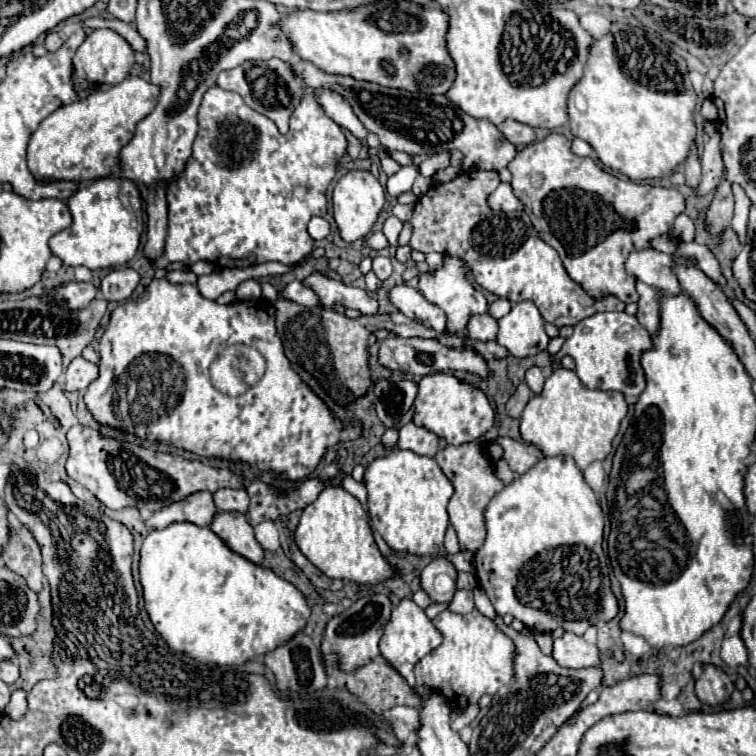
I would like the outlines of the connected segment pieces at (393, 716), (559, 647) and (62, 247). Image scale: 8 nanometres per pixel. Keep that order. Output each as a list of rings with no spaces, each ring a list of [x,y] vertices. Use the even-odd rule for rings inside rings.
[[[396,705],[396,707],[386,709],[384,717],[400,741],[406,741],[408,735],[412,735],[420,725],[418,711],[414,707],[406,707],[406,705]]]
[[[564,633],[562,637],[554,639],[552,657],[562,667],[570,667],[570,669],[596,667],[600,663],[600,653],[598,653],[596,645],[584,641],[582,637],[578,637],[574,633]]]
[[[120,177],[96,179],[90,185],[82,185],[70,199],[72,225],[50,239],[50,249],[64,265],[84,265],[88,269],[108,269],[126,265],[140,245],[145,230],[142,203],[138,187]]]

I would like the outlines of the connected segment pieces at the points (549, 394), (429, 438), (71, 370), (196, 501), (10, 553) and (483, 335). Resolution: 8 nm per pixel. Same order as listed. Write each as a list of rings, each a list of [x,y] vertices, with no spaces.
[[[558,367],[546,379],[542,393],[532,395],[526,403],[520,417],[522,439],[538,447],[544,455],[570,455],[580,469],[586,469],[592,461],[602,461],[612,451],[612,439],[626,413],[628,403],[622,393],[590,391],[580,385],[572,369]]]
[[[406,423],[398,431],[398,447],[400,449],[410,449],[418,455],[434,457],[438,453],[438,437],[434,433],[428,433],[426,429],[416,427],[414,423]]]
[[[74,357],[66,367],[66,389],[68,391],[84,391],[92,379],[96,379],[98,365],[86,361],[84,357]]]
[[[198,491],[198,493],[188,495],[182,501],[162,507],[144,523],[148,529],[164,529],[170,523],[178,523],[178,521],[190,521],[190,523],[206,527],[210,525],[214,515],[216,515],[216,505],[212,501],[212,493]]]
[[[22,527],[18,533],[10,533],[2,549],[2,561],[10,571],[22,575],[32,591],[42,589],[42,555],[30,529]]]
[[[484,313],[484,315],[472,315],[468,323],[468,337],[474,341],[494,341],[498,333],[498,321]]]

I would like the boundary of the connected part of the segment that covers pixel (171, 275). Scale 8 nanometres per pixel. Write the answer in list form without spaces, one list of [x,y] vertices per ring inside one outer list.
[[[168,271],[166,279],[168,279],[170,283],[182,285],[182,283],[196,283],[198,277],[196,277],[192,271],[188,271],[188,273],[184,273],[184,271]]]

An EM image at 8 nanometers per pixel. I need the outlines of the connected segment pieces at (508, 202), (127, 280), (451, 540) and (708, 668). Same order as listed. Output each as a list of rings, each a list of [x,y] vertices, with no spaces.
[[[500,183],[498,189],[496,189],[494,193],[490,193],[488,205],[490,205],[494,211],[516,211],[516,209],[520,209],[520,201],[518,201],[516,195],[512,193],[510,183]]]
[[[122,267],[122,269],[112,269],[104,279],[102,279],[102,285],[100,285],[100,291],[104,295],[104,299],[108,301],[126,301],[132,291],[136,289],[140,281],[140,275],[130,269],[130,267]]]
[[[448,525],[448,529],[446,529],[444,547],[446,547],[446,551],[448,551],[450,555],[454,555],[460,551],[459,542],[458,539],[456,539],[456,533],[454,533],[454,527],[452,527],[452,525]]]
[[[702,665],[700,667],[700,675],[694,683],[694,691],[696,697],[706,703],[706,705],[720,705],[724,703],[732,691],[734,691],[734,683],[732,679],[716,665]]]

